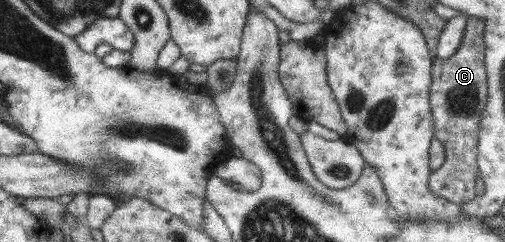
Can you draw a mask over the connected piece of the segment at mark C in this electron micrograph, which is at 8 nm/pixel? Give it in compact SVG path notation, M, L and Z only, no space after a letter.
M469 17L461 45L447 59L432 58L432 82L429 101L433 117L434 137L443 144L445 163L429 177L429 187L453 203L471 201L476 195L476 181L480 178L477 167L478 134L481 112L487 104L488 85L484 64L484 19Z

